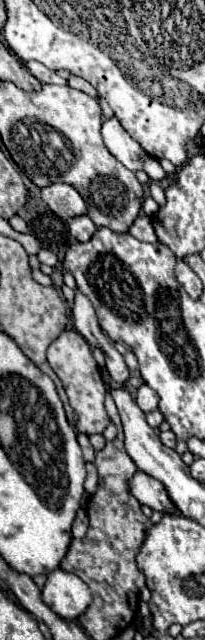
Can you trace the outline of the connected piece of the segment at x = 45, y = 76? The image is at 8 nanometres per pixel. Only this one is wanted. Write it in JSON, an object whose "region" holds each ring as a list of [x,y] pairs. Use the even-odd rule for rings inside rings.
{"region":[[[27,62],[27,68],[29,68],[29,72],[31,72],[39,82],[59,84],[59,86],[65,86],[65,84],[67,84],[67,80],[65,80],[65,78],[59,78],[53,70],[45,68],[45,66],[43,66],[43,64],[39,64],[39,62]]]}

